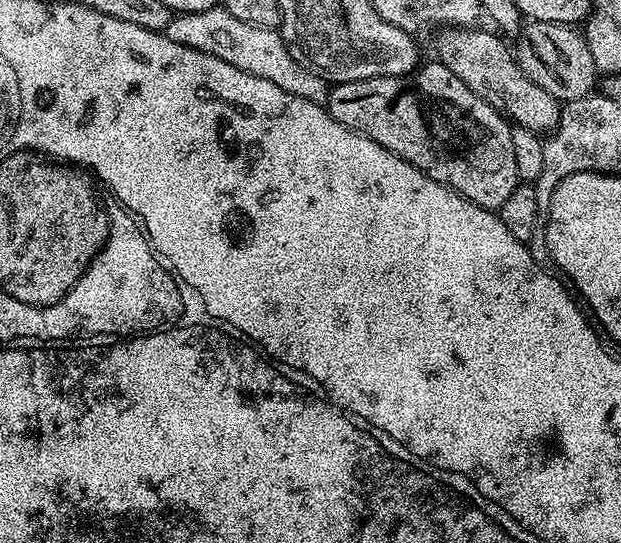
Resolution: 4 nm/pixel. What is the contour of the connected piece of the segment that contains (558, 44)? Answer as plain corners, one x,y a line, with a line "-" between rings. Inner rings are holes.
538,21
530,22
523,33
515,56
520,68
539,87
543,87
553,98
563,103
588,96
594,90
592,87
598,72
582,32
574,26

